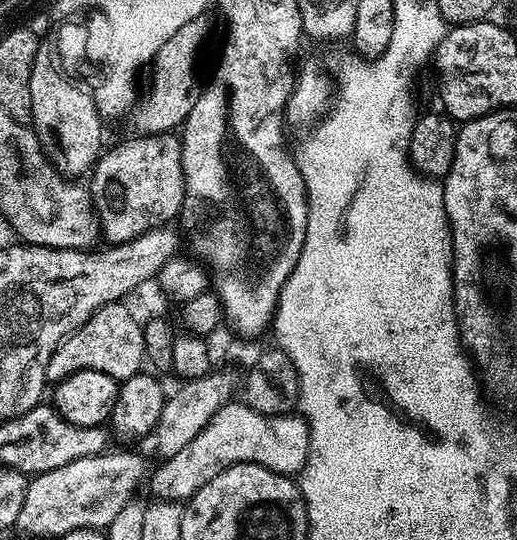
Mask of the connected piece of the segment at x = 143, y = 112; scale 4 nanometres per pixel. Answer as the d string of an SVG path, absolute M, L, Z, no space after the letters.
M202 17L187 21L179 33L163 41L159 45L159 53L151 64L153 72L149 75L149 88L144 88L139 102L132 108L128 116L129 123L134 127L138 136L164 135L180 128L186 117L195 109L195 101L199 94L197 83L197 54L209 35L208 18Z

